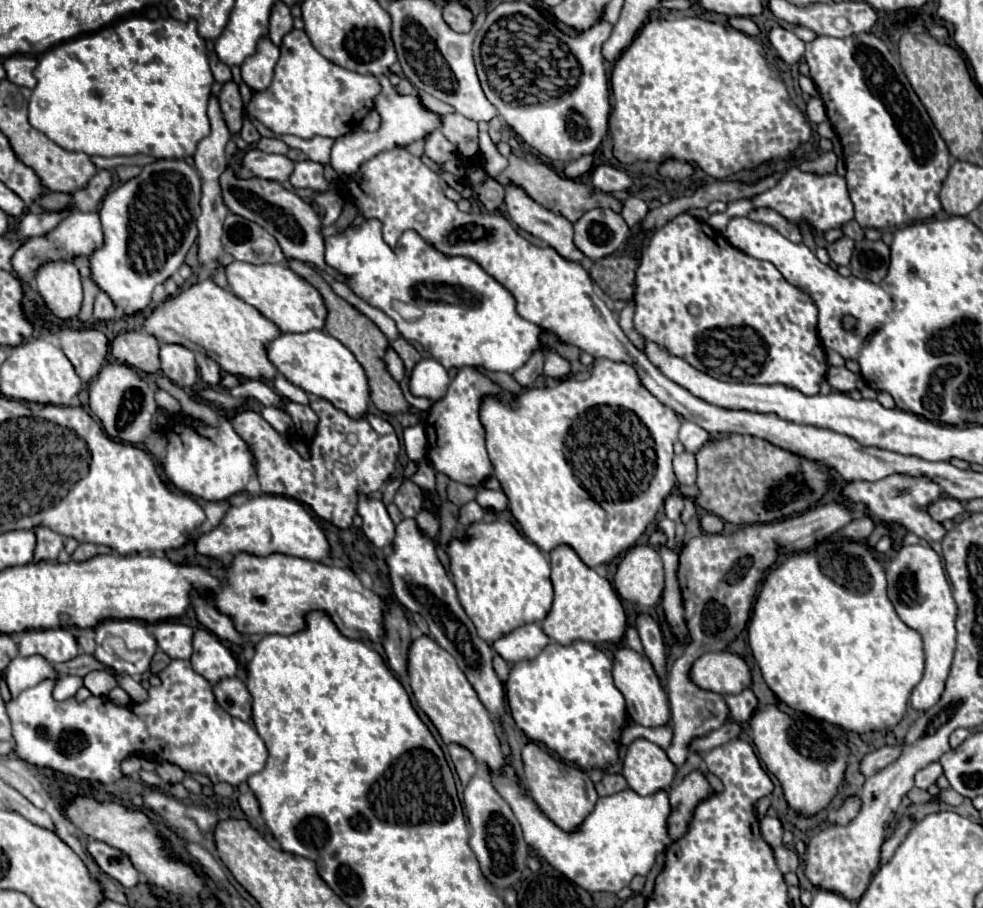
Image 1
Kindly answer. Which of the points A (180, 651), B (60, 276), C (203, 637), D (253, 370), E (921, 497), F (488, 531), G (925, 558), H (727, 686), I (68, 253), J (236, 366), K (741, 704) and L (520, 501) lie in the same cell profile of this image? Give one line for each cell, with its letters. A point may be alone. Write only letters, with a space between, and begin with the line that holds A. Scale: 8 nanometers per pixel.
A
B
C
D J
E
F
G
H
I
K
L

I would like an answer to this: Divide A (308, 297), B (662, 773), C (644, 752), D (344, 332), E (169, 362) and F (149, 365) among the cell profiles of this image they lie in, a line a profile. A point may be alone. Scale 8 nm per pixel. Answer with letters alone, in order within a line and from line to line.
A
B C
D
E
F

